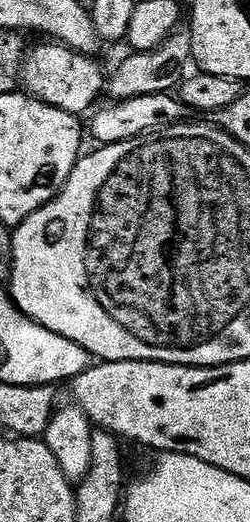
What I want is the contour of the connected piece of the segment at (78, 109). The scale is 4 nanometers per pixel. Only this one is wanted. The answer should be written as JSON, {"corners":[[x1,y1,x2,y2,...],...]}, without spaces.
{"corners":[[42,41,39,47,31,46,27,50,26,58,22,60,21,86,25,94,32,95,56,109,64,109,64,113,82,117,99,102,97,99,104,95,108,87,107,72,102,72,98,61,95,56,82,55,57,41]]}

